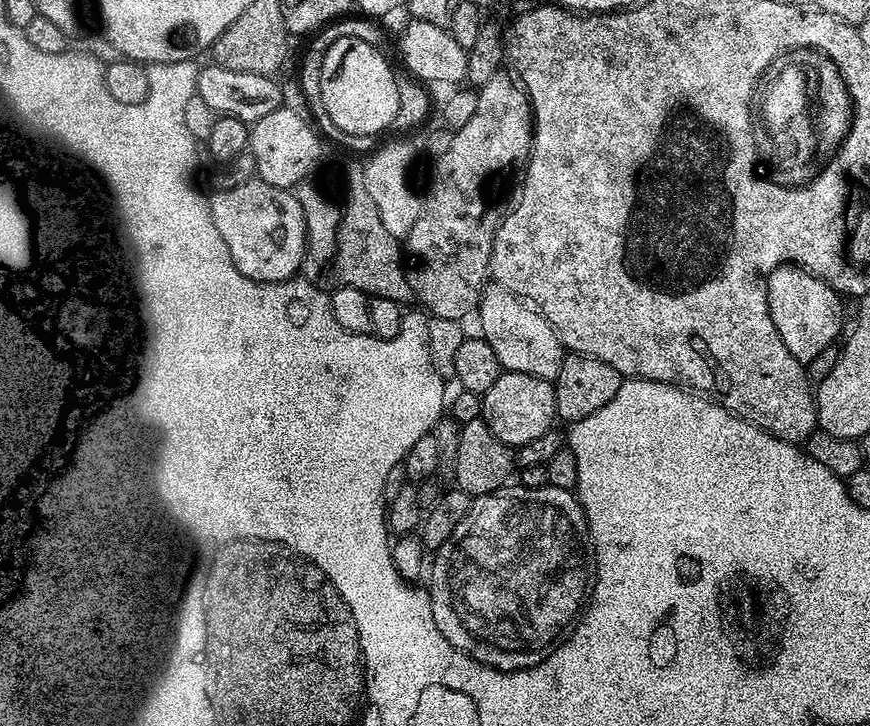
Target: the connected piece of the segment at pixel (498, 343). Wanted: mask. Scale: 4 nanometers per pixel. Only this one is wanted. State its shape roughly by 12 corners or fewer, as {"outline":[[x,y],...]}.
{"outline":[[485,287],[479,335],[503,371],[555,381],[566,349],[543,314]]}

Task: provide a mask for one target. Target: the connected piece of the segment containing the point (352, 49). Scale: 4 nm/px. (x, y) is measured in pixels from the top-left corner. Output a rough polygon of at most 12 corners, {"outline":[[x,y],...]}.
{"outline":[[340,37],[324,51],[322,103],[345,137],[398,111],[381,49]]}

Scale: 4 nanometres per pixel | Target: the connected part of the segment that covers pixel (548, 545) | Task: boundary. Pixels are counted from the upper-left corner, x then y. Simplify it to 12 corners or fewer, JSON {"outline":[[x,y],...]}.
{"outline":[[566,488],[475,497],[431,557],[434,622],[478,662],[553,655],[596,550]]}

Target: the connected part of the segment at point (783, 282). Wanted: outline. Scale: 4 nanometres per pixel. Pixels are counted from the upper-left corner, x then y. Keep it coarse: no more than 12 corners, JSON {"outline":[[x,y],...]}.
{"outline":[[794,264],[766,276],[782,342],[811,362],[841,339],[844,304]]}

